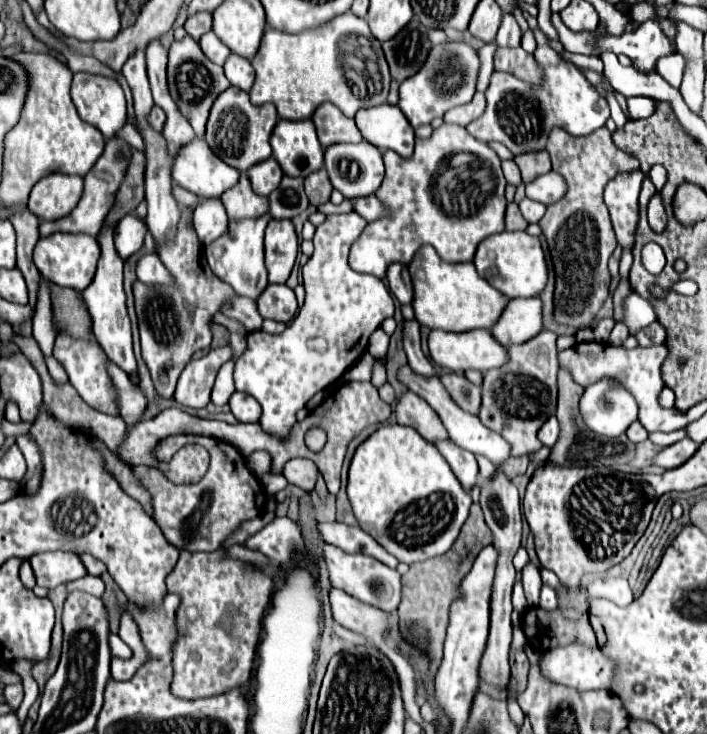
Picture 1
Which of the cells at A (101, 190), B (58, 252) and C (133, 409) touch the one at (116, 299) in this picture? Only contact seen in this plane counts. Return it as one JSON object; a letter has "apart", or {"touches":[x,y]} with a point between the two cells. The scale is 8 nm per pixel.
{"A":{"touches":[101,227]},"B":{"touches":[97,263]},"C":{"touches":[119,367]}}

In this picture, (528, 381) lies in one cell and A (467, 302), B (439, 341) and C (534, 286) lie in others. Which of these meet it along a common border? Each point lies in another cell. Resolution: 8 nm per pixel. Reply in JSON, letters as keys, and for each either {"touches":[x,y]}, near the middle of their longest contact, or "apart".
{"A":"apart","B":{"touches":[501,364]},"C":"apart"}

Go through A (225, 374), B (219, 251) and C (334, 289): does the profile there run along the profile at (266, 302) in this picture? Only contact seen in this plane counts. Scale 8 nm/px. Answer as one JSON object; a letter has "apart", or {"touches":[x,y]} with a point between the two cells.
{"A":"apart","B":{"touches":[262,291]},"C":{"touches":[294,316]}}

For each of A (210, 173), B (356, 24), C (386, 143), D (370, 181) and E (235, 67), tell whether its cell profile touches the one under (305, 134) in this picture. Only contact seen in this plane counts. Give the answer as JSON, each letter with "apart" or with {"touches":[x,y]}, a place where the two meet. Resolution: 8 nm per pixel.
{"A":"apart","B":{"touches":[293,119]},"C":"apart","D":{"touches":[323,157]},"E":"apart"}

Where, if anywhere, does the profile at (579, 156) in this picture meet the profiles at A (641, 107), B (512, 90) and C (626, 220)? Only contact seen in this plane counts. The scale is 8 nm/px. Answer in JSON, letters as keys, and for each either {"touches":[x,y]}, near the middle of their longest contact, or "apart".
{"A":"apart","B":{"touches":[570,134]},"C":{"touches":[607,208]}}

